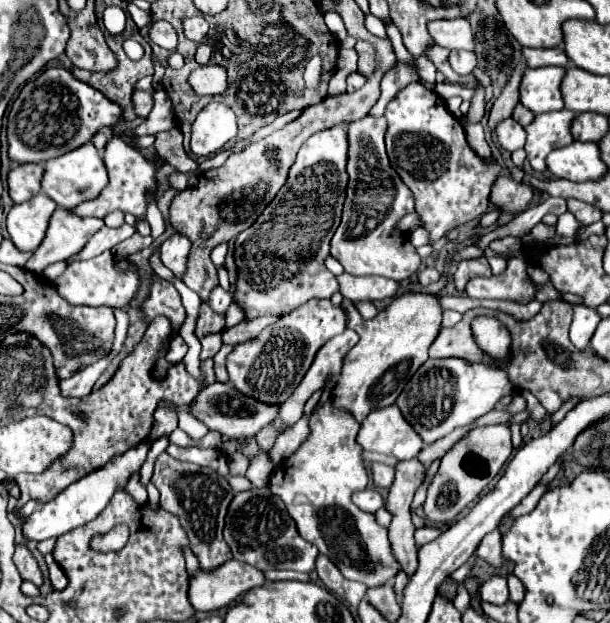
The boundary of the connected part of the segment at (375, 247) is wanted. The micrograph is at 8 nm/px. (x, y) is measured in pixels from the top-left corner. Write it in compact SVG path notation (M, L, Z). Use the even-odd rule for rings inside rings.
M365 116L347 124L349 130L349 186L343 206L343 220L331 240L331 256L341 262L345 272L353 276L385 276L391 280L407 280L417 274L421 258L415 246L399 238L399 220L415 210L411 190L399 180L385 152L385 118Z

